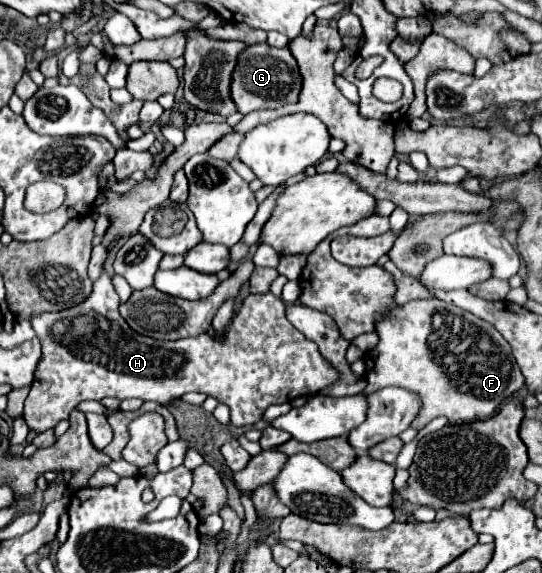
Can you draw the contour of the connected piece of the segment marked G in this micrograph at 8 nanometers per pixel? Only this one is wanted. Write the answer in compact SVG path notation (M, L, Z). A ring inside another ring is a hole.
M263 42L263 44L251 44L239 54L237 66L233 70L231 96L241 114L295 104L299 98L299 90L301 90L301 74L295 58L287 48L275 48Z

